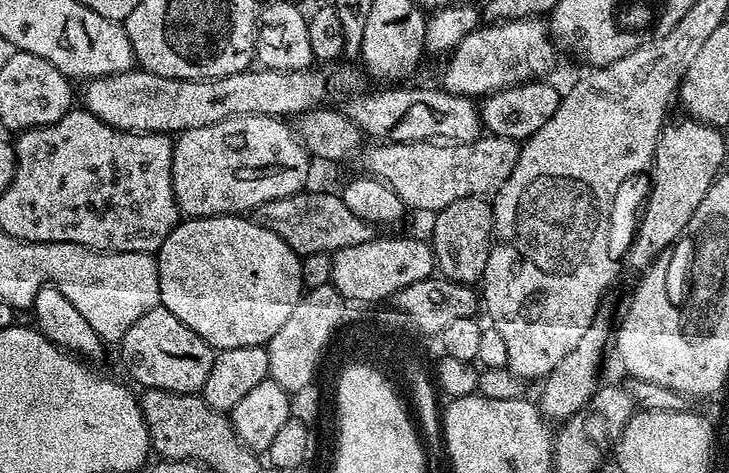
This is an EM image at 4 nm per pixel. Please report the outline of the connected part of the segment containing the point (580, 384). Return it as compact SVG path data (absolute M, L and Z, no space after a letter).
M601 308L596 312L594 322L590 322L590 327L586 330L586 335L578 341L578 346L550 370L550 374L543 377L542 385L544 389L540 392L538 407L541 414L544 415L545 421L563 422L570 419L576 412L582 410L591 400L591 396L596 393L600 376L600 366L606 350L612 338L612 327L610 328L610 314L606 308Z

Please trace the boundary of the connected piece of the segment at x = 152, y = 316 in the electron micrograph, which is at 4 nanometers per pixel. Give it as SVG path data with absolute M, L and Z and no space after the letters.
M163 306L142 314L142 318L126 330L118 348L129 374L140 383L141 389L160 388L164 392L185 394L196 394L203 389L206 374L210 374L210 366L216 357L216 352L205 340L194 334L190 326L178 322L178 318Z

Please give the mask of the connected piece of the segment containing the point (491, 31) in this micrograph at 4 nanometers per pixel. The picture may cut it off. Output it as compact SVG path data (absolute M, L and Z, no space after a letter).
M543 19L485 23L466 34L466 38L462 38L462 42L458 42L456 49L447 57L442 88L455 96L483 98L515 84L547 77L547 72L556 64L555 47L549 25Z

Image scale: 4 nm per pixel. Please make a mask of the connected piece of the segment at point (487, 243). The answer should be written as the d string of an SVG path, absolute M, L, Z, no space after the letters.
M467 196L458 198L458 202L450 202L443 210L435 213L432 224L432 236L430 243L432 245L432 257L436 259L435 271L443 276L446 280L453 280L459 284L469 286L483 281L486 262L490 258L490 250L494 243L494 233L496 230L496 219L492 213L491 203L482 196Z

